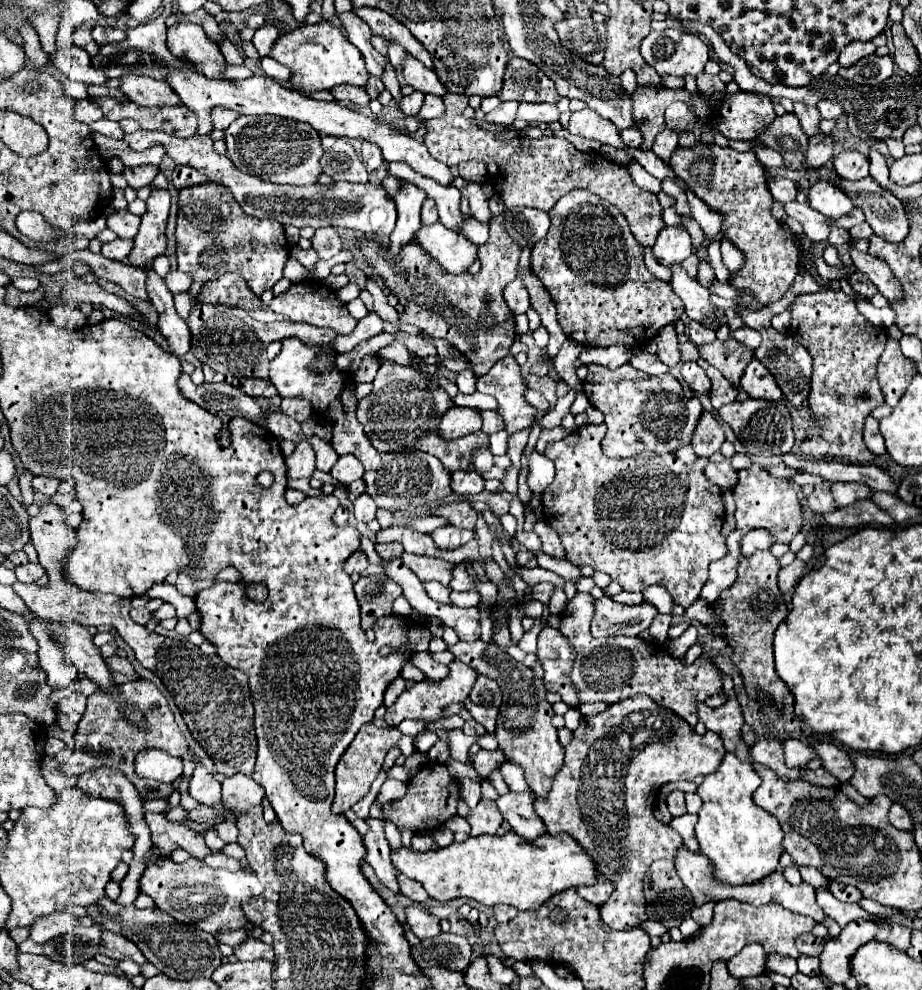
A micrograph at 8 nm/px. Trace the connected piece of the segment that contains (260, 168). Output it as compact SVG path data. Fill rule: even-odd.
M239 116L235 124L225 130L227 158L231 158L239 170L275 184L303 186L317 182L321 174L319 158L323 156L319 140L311 124L283 120L281 116Z

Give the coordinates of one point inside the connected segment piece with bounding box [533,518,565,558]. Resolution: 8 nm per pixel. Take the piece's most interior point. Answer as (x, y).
(552, 545)

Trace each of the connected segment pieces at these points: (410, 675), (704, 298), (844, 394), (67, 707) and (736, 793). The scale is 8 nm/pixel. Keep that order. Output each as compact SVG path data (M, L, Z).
M407 656L405 658L405 662L403 662L403 672L401 672L401 676L407 680L407 682L419 682L419 680L425 680L425 676L413 666L413 662L411 662L411 656Z
M673 264L669 270L671 270L669 284L671 284L673 292L683 300L685 314L691 320L697 320L699 324L711 326L711 328L727 324L725 314L719 312L709 302L709 290L707 288L703 288L695 278L691 278L681 264Z
M841 290L797 296L789 310L789 334L803 344L813 358L813 378L807 398L811 408L809 440L801 446L801 452L813 458L845 458L853 464L873 462L875 456L863 444L863 420L875 406L883 404L883 392L877 382L877 362L887 340L885 328L865 320L857 312L855 302Z
M73 692L71 696L65 696L65 698L61 698L59 700L59 710L61 712L79 712L79 714L83 714L85 712L85 702L87 702L87 698L83 696L83 694L79 694L79 692Z
M727 752L717 772L705 776L697 794L703 798L695 836L713 864L713 878L721 884L757 884L771 872L777 872L781 858L781 826L769 812L753 804L753 792L759 788L761 778L749 762L741 762L735 754Z

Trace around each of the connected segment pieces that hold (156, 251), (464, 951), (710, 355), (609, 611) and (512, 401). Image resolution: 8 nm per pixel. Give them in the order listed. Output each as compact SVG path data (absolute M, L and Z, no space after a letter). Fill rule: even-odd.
M151 186L151 196L147 198L147 212L141 216L141 226L137 236L133 238L135 246L131 256L127 256L127 264L137 266L141 270L151 268L153 258L163 254L165 250L165 224L169 216L169 192L157 186Z
M441 932L431 942L421 942L419 946L411 946L411 958L419 968L427 966L447 966L451 960L453 972L465 972L471 962L473 948L467 938Z
M733 338L721 340L721 344L703 344L699 356L715 366L731 384L739 386L739 378L747 364L753 360L753 350L745 344L741 346Z
M603 596L595 602L591 634L595 638L609 638L619 634L639 636L651 626L655 616L657 616L657 608L653 604L643 602L635 606L625 606Z
M505 356L476 383L477 391L491 394L499 402L499 414L505 422L505 432L513 434L533 424L537 410L523 400L523 378L515 360Z

